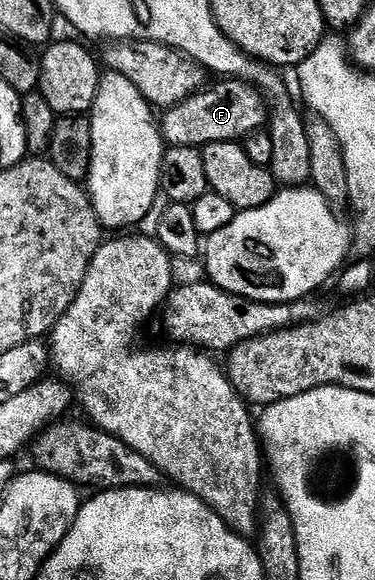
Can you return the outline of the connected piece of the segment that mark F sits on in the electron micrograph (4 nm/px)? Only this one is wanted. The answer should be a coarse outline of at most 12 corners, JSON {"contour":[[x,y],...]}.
{"contour":[[222,80],[161,115],[170,146],[238,142],[268,122],[253,85]]}

